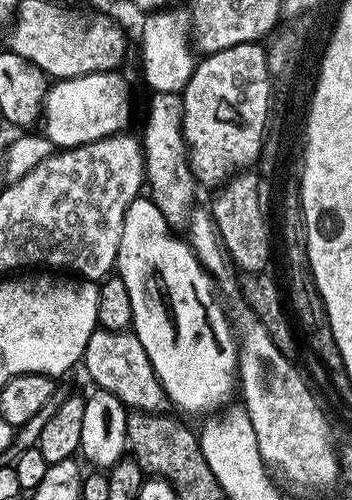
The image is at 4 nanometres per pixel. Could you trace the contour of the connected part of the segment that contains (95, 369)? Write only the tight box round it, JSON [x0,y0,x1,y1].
[81,330,167,413]

